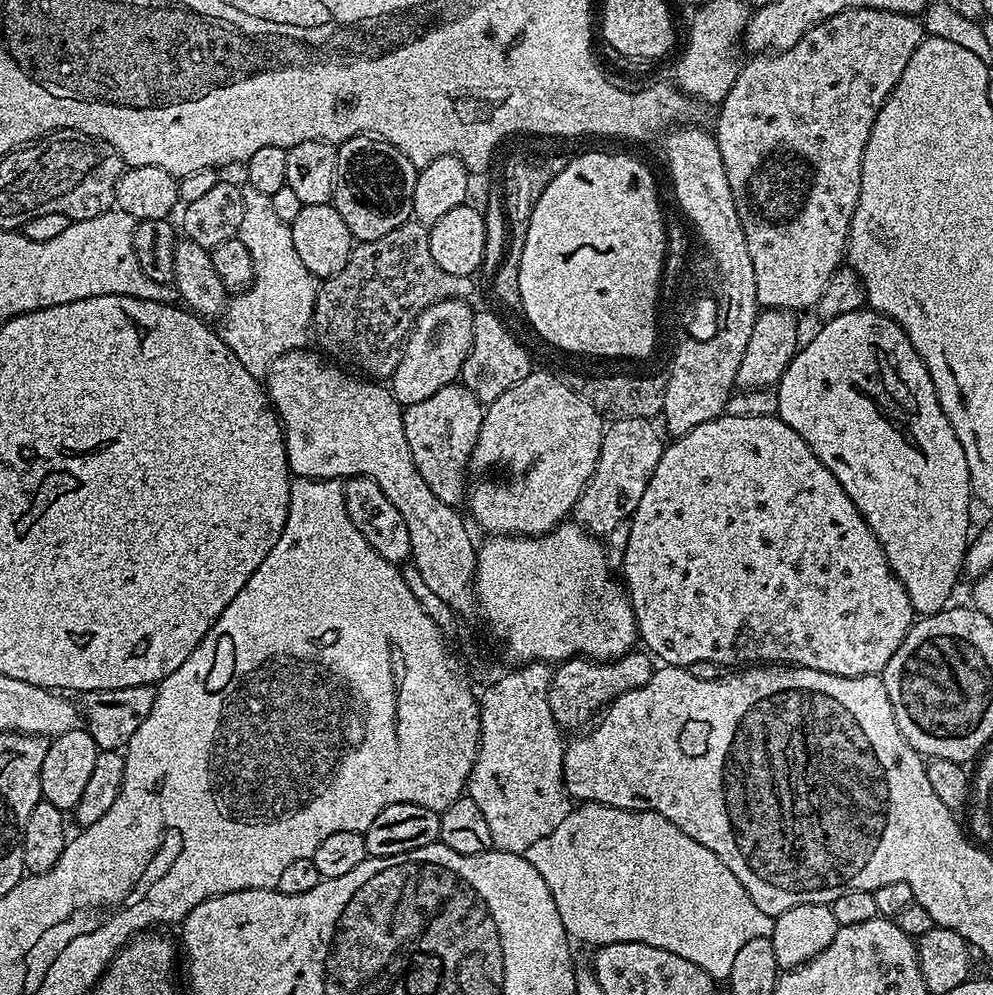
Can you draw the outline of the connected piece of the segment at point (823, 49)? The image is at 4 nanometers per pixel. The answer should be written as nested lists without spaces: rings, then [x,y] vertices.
[[[850,8],[841,16],[826,18],[826,22],[814,26],[814,30],[810,30],[785,52],[753,55],[752,61],[741,67],[734,86],[730,86],[730,94],[726,94],[726,98],[718,105],[717,112],[720,113],[716,116],[716,128],[714,127],[716,145],[722,154],[722,166],[726,166],[726,182],[730,182],[730,194],[734,194],[738,218],[746,234],[746,246],[750,249],[750,258],[754,261],[754,282],[758,286],[758,302],[761,309],[815,309],[822,296],[822,290],[826,290],[826,282],[830,282],[830,274],[834,274],[836,269],[841,267],[846,256],[850,222],[854,218],[854,210],[860,197],[862,154],[866,152],[870,130],[876,127],[876,119],[882,106],[887,102],[894,86],[899,84],[902,70],[906,70],[906,62],[910,62],[910,54],[918,50],[925,38],[924,25],[916,16],[902,16],[886,10]]]

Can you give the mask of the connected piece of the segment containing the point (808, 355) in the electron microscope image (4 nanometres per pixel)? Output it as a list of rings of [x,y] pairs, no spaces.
[[[861,310],[835,316],[833,320],[823,321],[819,326],[821,328],[813,334],[812,341],[805,348],[803,345],[797,351],[790,366],[786,366],[779,384],[775,385],[778,419],[786,422],[786,426],[790,426],[790,430],[794,430],[794,434],[798,434],[798,438],[802,438],[802,442],[806,442],[806,446],[810,446],[810,450],[814,450],[814,454],[822,462],[822,466],[826,466],[826,470],[830,470],[830,474],[834,474],[834,478],[838,478],[842,490],[846,490],[850,502],[854,502],[854,506],[870,526],[874,538],[878,538],[892,572],[898,578],[898,582],[902,582],[902,586],[910,598],[913,613],[920,616],[932,616],[935,612],[941,612],[944,608],[949,607],[951,600],[948,599],[951,598],[952,591],[956,588],[956,579],[962,576],[964,555],[970,543],[968,507],[974,504],[974,497],[970,470],[966,466],[966,454],[962,450],[962,442],[958,442],[958,434],[954,434],[954,426],[950,426],[950,422],[938,402],[938,394],[934,390],[930,370],[926,370],[922,358],[914,350],[910,338],[902,330],[902,326],[898,326],[898,322],[882,315],[881,312]]]

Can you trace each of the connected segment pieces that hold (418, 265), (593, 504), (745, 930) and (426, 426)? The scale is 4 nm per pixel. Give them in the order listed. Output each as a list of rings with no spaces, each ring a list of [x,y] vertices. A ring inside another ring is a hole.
[[[414,218],[407,220],[402,226],[390,230],[390,234],[382,234],[382,238],[359,241],[353,247],[346,266],[317,287],[312,315],[314,340],[320,343],[319,351],[333,361],[349,369],[357,368],[352,370],[373,381],[387,381],[398,370],[404,342],[418,317],[427,308],[443,300],[468,300],[476,288],[474,281],[472,276],[450,274],[442,270],[442,266],[438,266],[438,262],[434,262],[430,255],[428,228]]]
[[[622,418],[605,427],[594,474],[590,474],[570,513],[574,523],[591,536],[607,538],[618,522],[631,521],[634,510],[638,510],[646,482],[650,482],[650,474],[654,474],[654,466],[658,466],[666,447],[665,441],[660,441],[661,429],[652,424],[655,423],[651,419]]]
[[[584,802],[573,807],[566,818],[555,827],[553,833],[538,839],[538,842],[530,846],[526,855],[534,866],[534,870],[538,870],[538,874],[542,874],[542,882],[546,882],[548,895],[554,898],[556,917],[562,918],[565,933],[573,941],[581,940],[582,943],[594,944],[593,946],[626,942],[645,943],[647,946],[658,947],[660,950],[669,951],[670,954],[686,958],[687,961],[694,963],[713,978],[727,978],[730,969],[734,967],[734,957],[738,955],[738,950],[742,950],[742,946],[746,946],[746,942],[751,942],[753,938],[762,938],[772,934],[773,917],[758,910],[758,906],[754,906],[754,902],[750,898],[750,894],[746,894],[742,882],[738,882],[738,878],[734,878],[734,874],[730,874],[730,870],[726,870],[723,862],[713,852],[706,850],[706,846],[702,846],[698,842],[694,842],[694,838],[682,834],[682,830],[678,830],[678,826],[674,826],[674,822],[662,818],[662,814],[657,812],[631,812],[625,808],[611,808],[605,804]]]
[[[453,382],[442,386],[430,398],[414,402],[403,409],[406,442],[410,442],[410,454],[418,474],[426,481],[426,486],[434,490],[434,495],[442,502],[456,506],[465,499],[472,451],[478,442],[478,430],[482,430],[485,405],[481,404],[463,384]]]

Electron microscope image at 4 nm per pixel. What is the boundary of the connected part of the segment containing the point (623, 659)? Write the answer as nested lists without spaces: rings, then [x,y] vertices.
[[[633,650],[625,656],[619,656],[617,660],[603,662],[587,658],[562,660],[552,669],[552,681],[549,684],[550,711],[561,729],[576,728],[584,723],[587,725],[597,713],[622,694],[638,690],[638,686],[646,686],[653,671],[653,657],[644,650]]]

